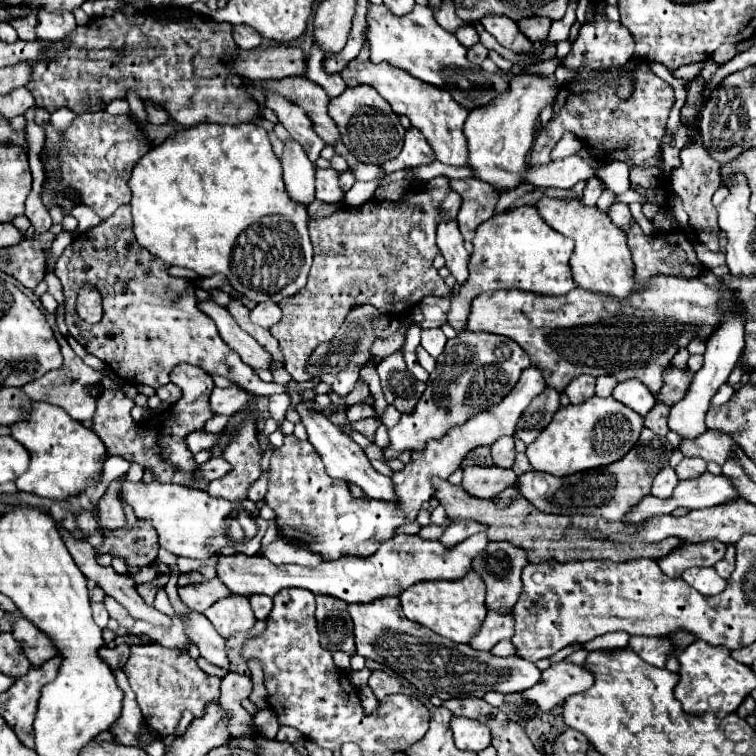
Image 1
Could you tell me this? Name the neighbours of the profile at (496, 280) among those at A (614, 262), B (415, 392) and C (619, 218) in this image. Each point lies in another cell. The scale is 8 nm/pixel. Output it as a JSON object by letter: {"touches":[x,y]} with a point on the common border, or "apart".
{"A":{"touches":[561,234]},"B":"apart","C":"apart"}

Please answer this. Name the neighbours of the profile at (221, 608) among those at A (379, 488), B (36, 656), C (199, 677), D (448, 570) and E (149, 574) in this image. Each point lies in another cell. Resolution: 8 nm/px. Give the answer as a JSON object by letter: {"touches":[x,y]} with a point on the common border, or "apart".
{"A":"apart","B":"apart","C":"apart","D":{"touches":[239,593]},"E":"apart"}

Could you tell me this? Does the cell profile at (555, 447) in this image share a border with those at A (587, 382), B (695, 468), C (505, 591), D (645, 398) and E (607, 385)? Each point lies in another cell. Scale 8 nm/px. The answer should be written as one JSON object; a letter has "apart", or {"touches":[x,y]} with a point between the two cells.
{"A":{"touches":[582,402]},"B":"apart","C":"apart","D":{"touches":[626,406]},"E":{"touches":[602,396]}}

